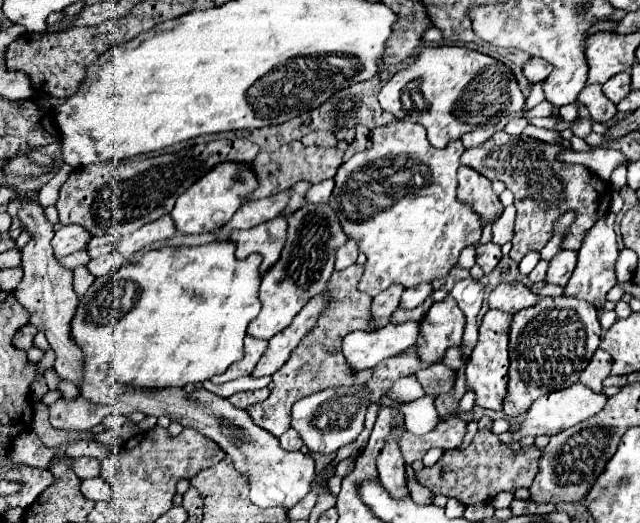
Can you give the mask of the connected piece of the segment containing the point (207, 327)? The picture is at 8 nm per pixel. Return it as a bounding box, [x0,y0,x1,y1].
[72,241,260,403]

